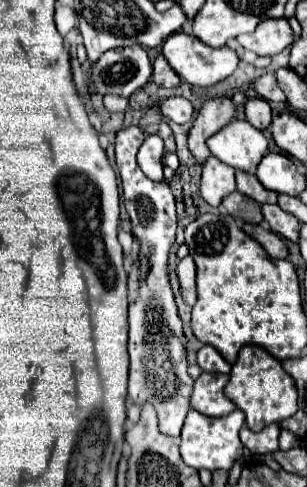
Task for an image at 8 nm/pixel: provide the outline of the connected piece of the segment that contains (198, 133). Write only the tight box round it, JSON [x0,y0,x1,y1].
[188,95,236,163]

